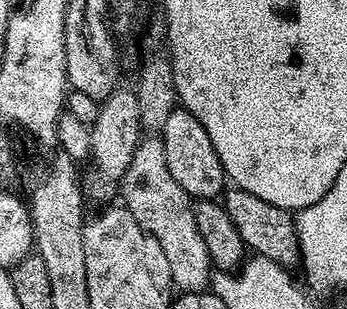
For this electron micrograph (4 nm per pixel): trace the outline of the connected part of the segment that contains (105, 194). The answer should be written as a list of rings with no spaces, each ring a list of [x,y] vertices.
[[[118,85],[116,90],[107,96],[97,107],[97,118],[91,124],[89,132],[91,148],[89,158],[93,167],[83,174],[83,194],[93,202],[108,203],[109,197],[118,193],[121,177],[127,172],[127,164],[131,164],[131,156],[135,156],[135,148],[141,143],[143,131],[139,120],[139,100],[136,89]]]

